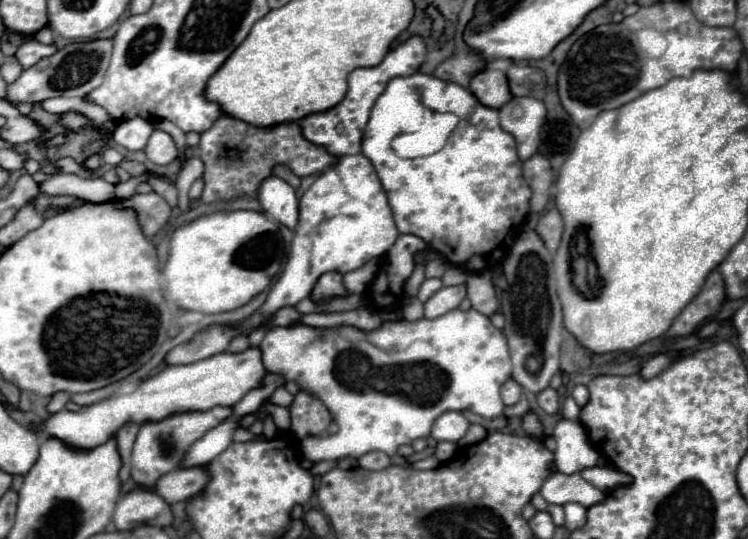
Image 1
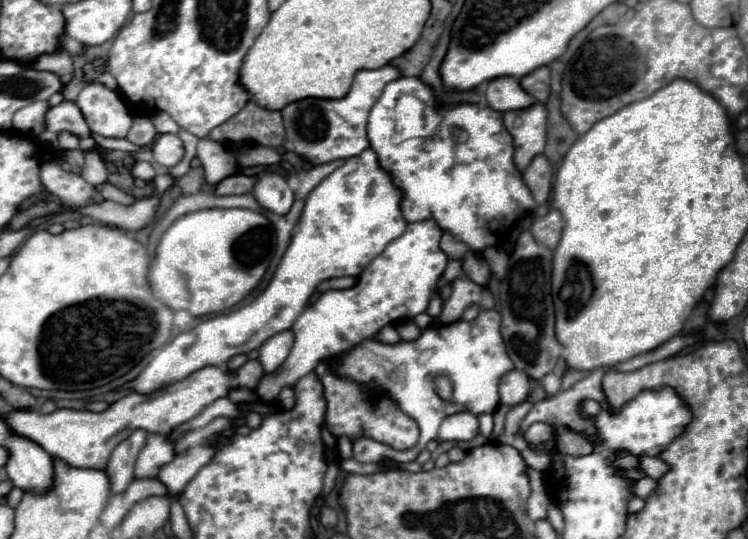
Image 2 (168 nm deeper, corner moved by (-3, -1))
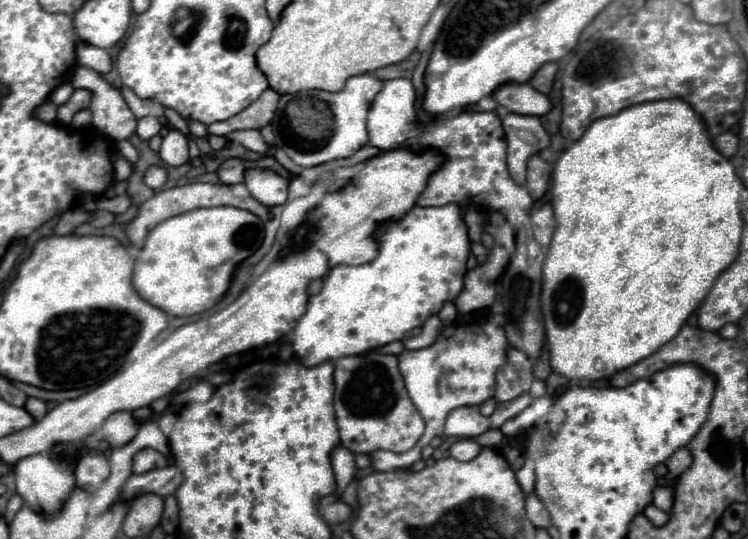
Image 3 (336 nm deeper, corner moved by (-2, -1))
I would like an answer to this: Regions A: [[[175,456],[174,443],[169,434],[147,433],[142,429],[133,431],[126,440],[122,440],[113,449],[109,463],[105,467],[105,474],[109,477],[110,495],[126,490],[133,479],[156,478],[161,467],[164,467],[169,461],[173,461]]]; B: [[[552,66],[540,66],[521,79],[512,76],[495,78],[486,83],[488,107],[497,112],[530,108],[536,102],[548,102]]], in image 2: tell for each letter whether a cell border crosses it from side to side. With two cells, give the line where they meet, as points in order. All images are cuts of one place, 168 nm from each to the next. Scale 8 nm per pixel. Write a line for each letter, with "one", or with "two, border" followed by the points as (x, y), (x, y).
A: two, border (149, 433), (137, 452), (136, 460), (133, 464), (134, 478)
B: two, border (519, 79), (520, 85), (535, 100)

